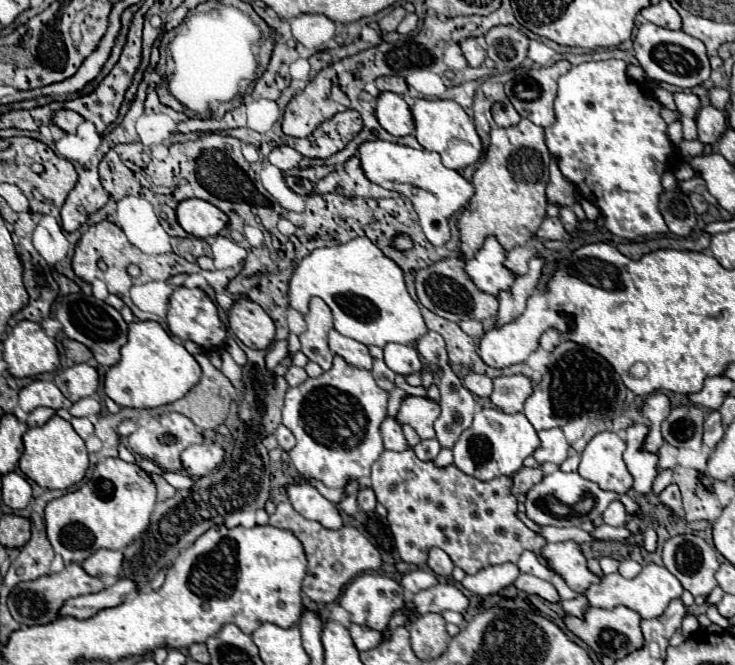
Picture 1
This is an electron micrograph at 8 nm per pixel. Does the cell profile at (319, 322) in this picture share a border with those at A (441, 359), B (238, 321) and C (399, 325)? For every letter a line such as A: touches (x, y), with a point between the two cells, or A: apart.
A: apart
B: apart
C: touches (327, 306)

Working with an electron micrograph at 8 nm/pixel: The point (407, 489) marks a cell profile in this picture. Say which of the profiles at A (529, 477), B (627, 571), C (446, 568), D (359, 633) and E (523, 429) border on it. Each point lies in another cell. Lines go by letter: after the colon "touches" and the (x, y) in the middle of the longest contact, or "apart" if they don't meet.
A: touches (510, 488)
B: apart
C: touches (443, 550)
D: apart
E: touches (478, 478)

